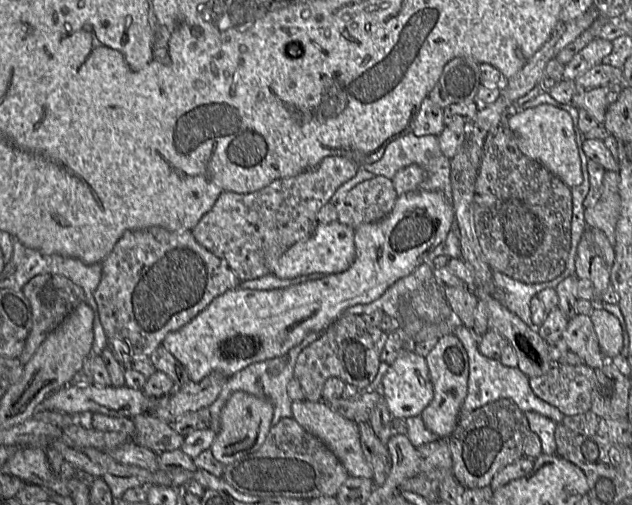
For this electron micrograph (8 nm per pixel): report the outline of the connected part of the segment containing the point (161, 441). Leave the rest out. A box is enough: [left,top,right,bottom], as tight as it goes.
[132,412,185,454]

